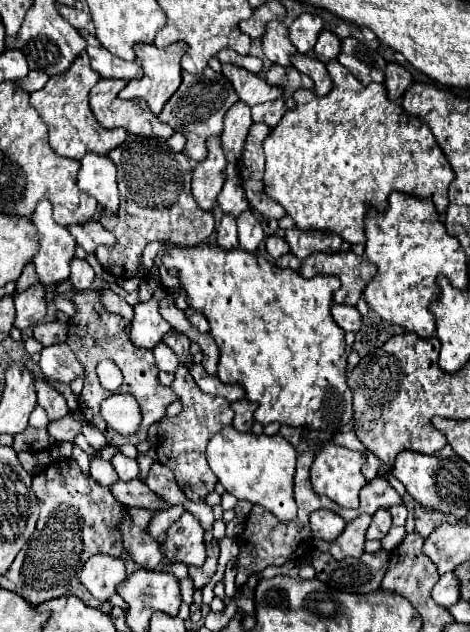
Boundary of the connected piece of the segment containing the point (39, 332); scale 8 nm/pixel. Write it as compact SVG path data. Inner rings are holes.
M47 321L47 323L39 323L33 327L33 337L43 345L57 345L63 343L67 339L67 323L61 321Z

